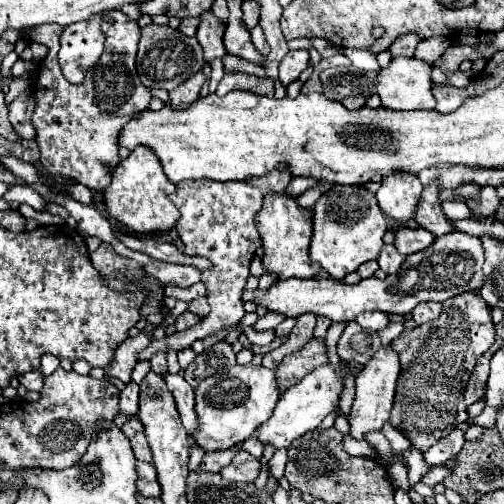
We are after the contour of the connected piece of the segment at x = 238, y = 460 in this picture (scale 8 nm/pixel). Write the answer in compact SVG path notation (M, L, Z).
M241 450L229 466L221 470L221 476L227 480L241 480L241 482L253 482L261 472L261 462L253 458L249 452Z

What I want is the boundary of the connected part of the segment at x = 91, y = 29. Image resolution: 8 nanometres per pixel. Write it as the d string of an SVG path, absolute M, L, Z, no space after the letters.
M101 14L91 16L91 20L83 20L79 24L69 24L61 34L61 50L59 50L59 66L63 76L71 84L81 84L85 80L87 70L91 70L101 54L105 36L101 32Z

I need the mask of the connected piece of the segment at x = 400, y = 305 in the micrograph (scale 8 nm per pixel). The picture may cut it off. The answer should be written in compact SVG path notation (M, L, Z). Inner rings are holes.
M453 232L453 234L447 234L443 238L437 238L429 248L417 252L417 254L411 254L405 258L405 262L401 264L401 270L399 274L393 274L393 276L387 276L385 280L379 280L379 278L365 278L353 286L345 284L345 282L339 282L339 280L333 280L333 278L309 278L309 280L299 280L299 278L289 278L289 280L283 280L283 282L277 282L273 286L269 286L267 290L253 290L253 292L243 292L243 300L251 300L255 304L261 304L265 306L267 310L273 310L273 312L281 312L285 316L301 316L305 312L311 312L315 316L327 316L331 320L355 320L355 316L359 312L365 312L365 310L381 310L385 314L409 314L417 304L421 302L445 302L449 298L455 298L459 294L465 294L465 292L475 292L479 294L479 290L483 288L483 246L481 246L481 240L475 238L475 236L469 236L465 232Z

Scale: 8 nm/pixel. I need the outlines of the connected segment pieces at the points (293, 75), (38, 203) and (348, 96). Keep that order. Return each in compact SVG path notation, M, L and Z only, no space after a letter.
M289 50L289 54L279 64L279 80L283 86L297 80L299 74L309 64L309 50Z
M15 186L15 188L9 188L3 198L7 202L19 202L19 204L25 202L25 204L33 206L35 210L43 210L45 204L47 204L31 186Z
M355 66L327 68L321 72L323 94L339 100L349 110L357 110L375 94L375 76L377 72L363 72Z

